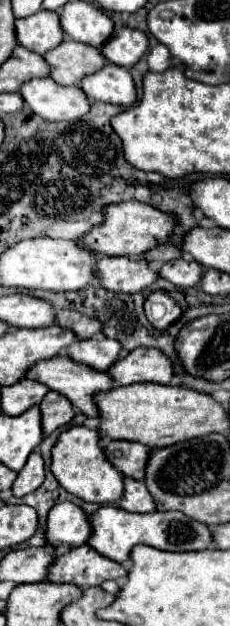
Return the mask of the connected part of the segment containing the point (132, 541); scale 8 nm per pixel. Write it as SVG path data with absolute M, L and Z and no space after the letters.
M101 506L91 514L93 536L89 544L103 556L127 564L131 558L131 548L137 544L149 544L159 550L187 552L187 550L205 550L213 546L213 532L205 522L191 520L183 512L151 512L151 514L133 514L115 506Z

